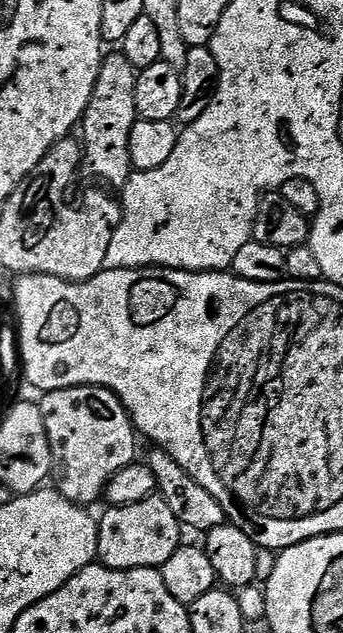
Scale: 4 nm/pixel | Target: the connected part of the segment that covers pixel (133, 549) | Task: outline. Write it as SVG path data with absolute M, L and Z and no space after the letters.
M158 494L150 495L145 501L137 501L137 505L106 508L107 512L98 516L99 554L98 562L114 571L128 571L142 567L161 569L169 557L181 546L179 531L181 525L177 517L173 517L173 509L165 505Z

